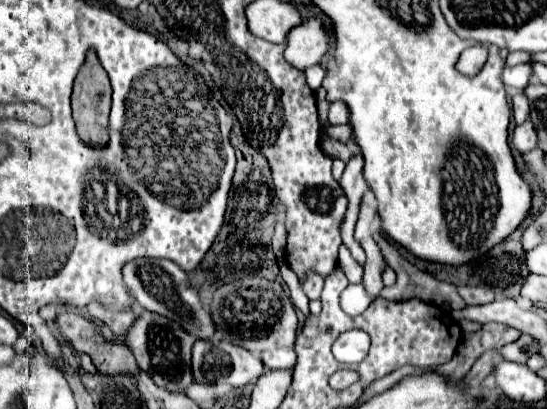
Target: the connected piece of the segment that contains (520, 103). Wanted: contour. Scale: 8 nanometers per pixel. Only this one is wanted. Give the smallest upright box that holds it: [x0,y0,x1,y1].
[512,93,530,125]

